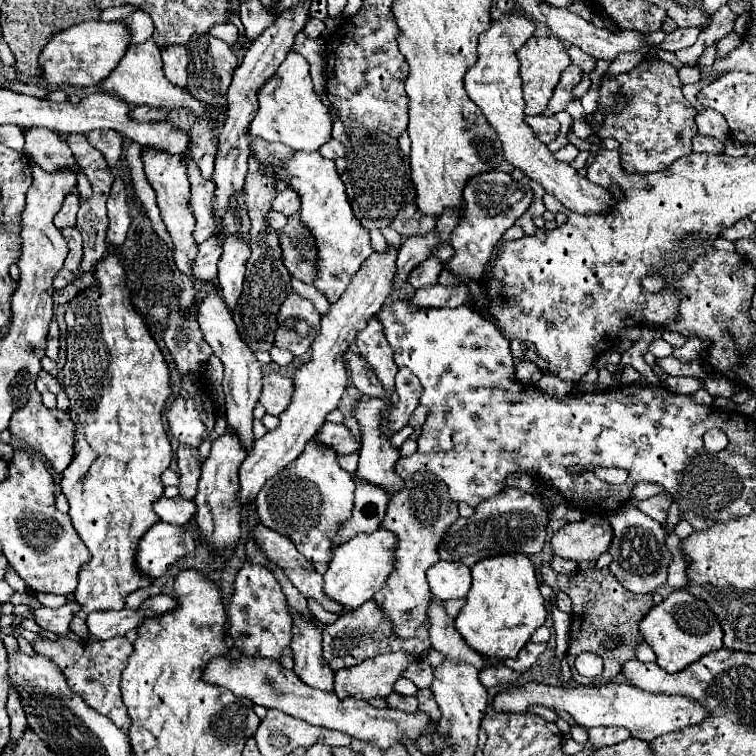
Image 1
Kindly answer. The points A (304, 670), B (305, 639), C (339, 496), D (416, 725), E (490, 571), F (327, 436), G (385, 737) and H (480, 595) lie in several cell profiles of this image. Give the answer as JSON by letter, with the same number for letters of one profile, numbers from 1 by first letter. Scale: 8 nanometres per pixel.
{"A":1,"B":1,"C":2,"D":3,"E":4,"F":5,"G":3,"H":4}

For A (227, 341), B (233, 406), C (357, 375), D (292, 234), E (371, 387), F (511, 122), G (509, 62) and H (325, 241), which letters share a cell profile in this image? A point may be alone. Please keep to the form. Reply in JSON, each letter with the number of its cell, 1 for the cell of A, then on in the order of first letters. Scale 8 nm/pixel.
{"A":1,"B":1,"C":2,"D":3,"E":2,"F":4,"G":4,"H":5}

